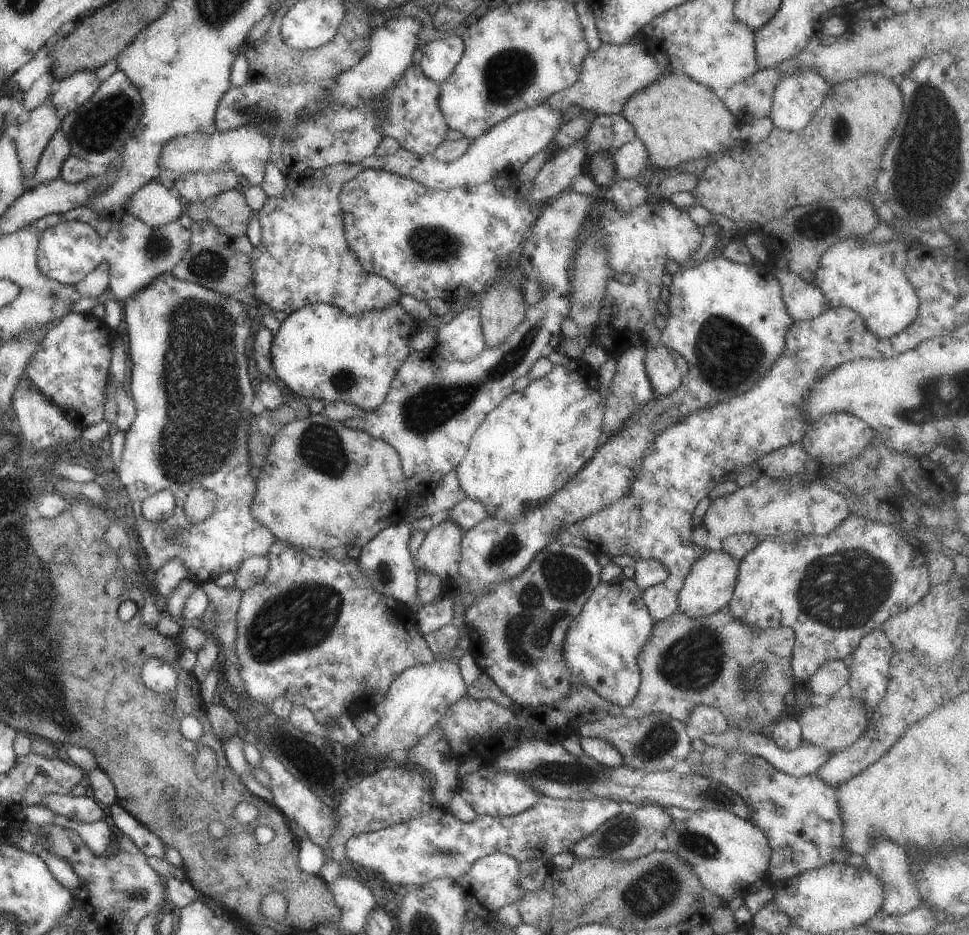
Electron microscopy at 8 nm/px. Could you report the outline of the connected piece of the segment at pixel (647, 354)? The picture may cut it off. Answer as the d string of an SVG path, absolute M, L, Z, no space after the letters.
M664 345L644 347L644 369L652 392L657 397L673 392L682 381L685 366L673 359Z

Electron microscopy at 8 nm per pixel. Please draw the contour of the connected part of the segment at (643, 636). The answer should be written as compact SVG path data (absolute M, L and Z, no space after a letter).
M623 574L610 581L599 581L576 617L569 622L562 642L562 657L569 673L570 684L585 685L603 700L620 707L633 700L637 692L640 683L637 655L647 642L654 625L654 620L641 602L641 595L642 590Z

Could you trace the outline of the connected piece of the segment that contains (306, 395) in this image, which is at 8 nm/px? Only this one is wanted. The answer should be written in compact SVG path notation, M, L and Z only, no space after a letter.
M398 302L382 309L369 309L358 315L345 314L333 305L311 303L294 310L279 323L271 337L268 352L270 369L274 379L293 397L305 401L341 401L369 412L383 402L396 370L411 352L407 345L409 339L418 332L417 322L407 316Z

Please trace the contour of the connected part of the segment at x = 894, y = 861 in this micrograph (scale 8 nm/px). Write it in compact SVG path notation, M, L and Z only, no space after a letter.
M879 836L872 841L871 850L861 856L866 869L882 884L884 899L880 912L883 915L902 915L921 904L918 890L914 885L914 876L910 871L910 860L903 848Z

